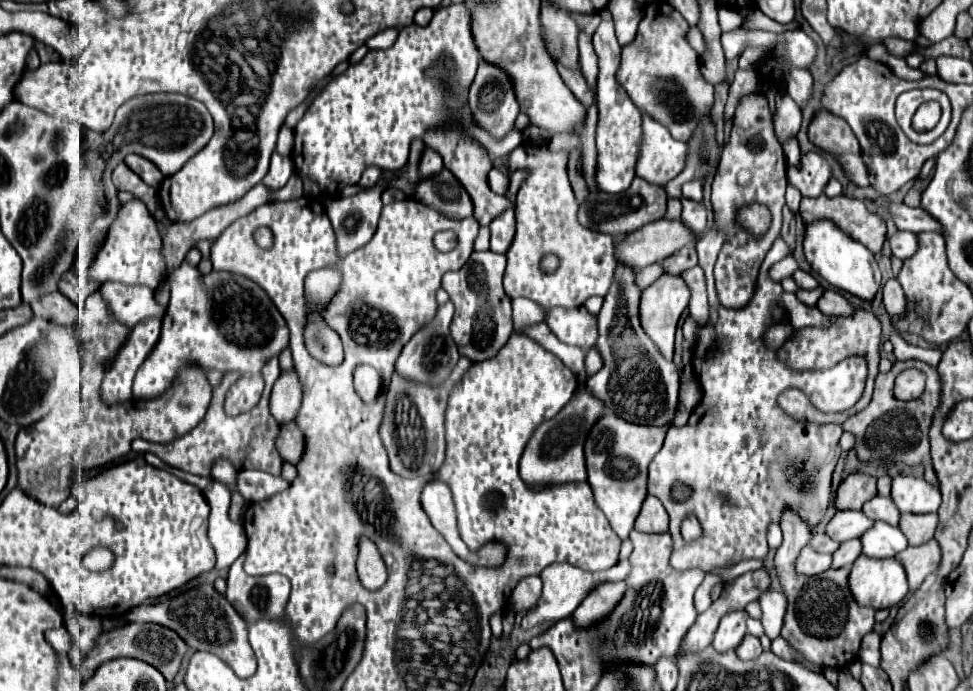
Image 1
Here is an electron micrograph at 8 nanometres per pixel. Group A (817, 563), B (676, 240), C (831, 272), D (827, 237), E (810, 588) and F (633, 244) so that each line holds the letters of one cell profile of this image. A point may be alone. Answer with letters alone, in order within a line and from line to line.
A
B F
C D
E

